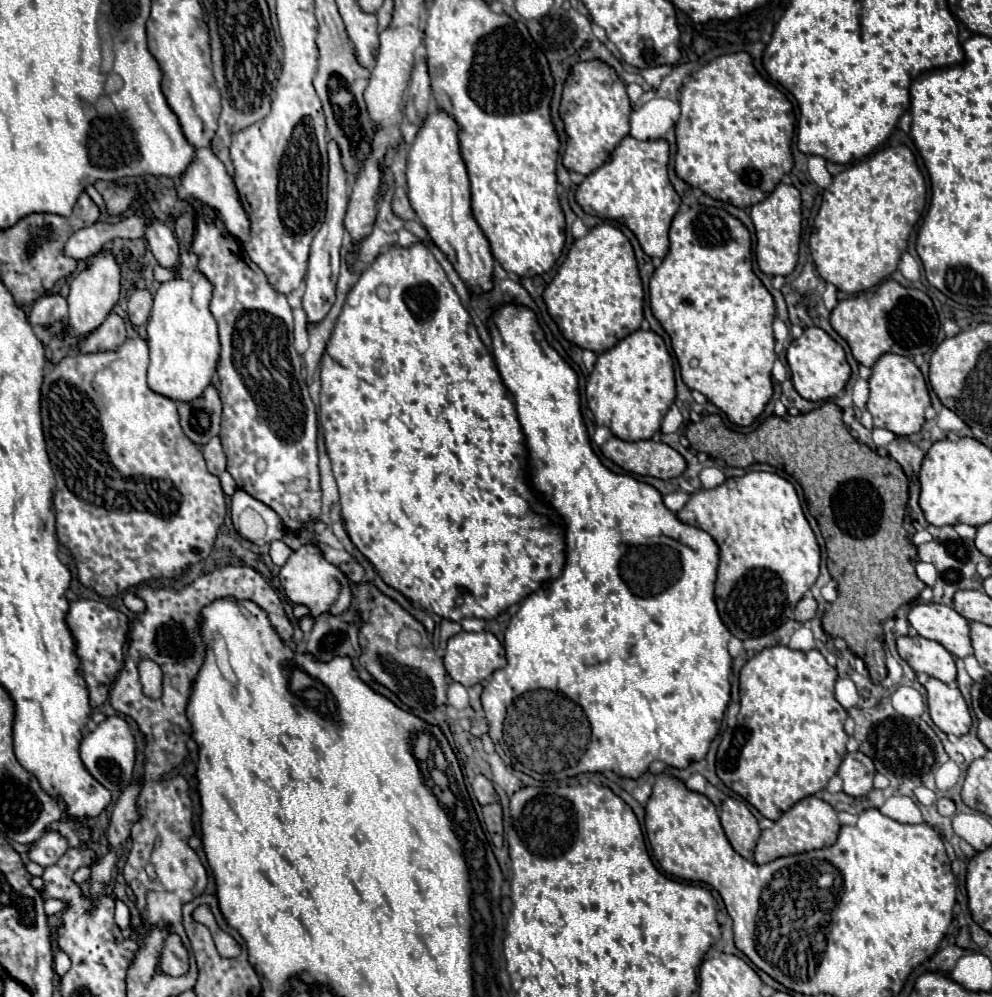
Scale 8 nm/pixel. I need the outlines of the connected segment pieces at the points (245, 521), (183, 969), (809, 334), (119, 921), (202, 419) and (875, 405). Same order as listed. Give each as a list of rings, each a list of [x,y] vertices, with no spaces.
[[[240,488],[232,496],[230,512],[236,532],[256,546],[270,544],[286,534],[282,518],[270,506],[264,506],[264,502],[254,500]]]
[[[168,934],[160,954],[160,970],[168,976],[184,976],[188,972],[188,952],[178,934]]]
[[[806,328],[800,338],[796,338],[788,346],[788,366],[792,372],[792,382],[798,394],[806,400],[820,402],[820,400],[830,400],[834,398],[840,390],[844,390],[846,382],[850,380],[850,364],[846,362],[844,348],[828,336],[822,328]]]
[[[121,900],[115,901],[115,922],[120,929],[130,925],[131,914],[127,905]]]
[[[208,386],[204,394],[192,402],[180,402],[178,412],[180,424],[194,444],[204,446],[212,436],[220,434],[222,402],[214,386]]]
[[[884,354],[878,358],[878,362],[872,366],[872,376],[870,376],[870,398],[868,398],[868,412],[874,418],[874,428],[886,428],[892,430],[896,436],[910,436],[916,434],[922,424],[924,424],[924,412],[926,408],[930,408],[930,394],[924,382],[924,376],[920,372],[920,368],[904,356],[898,354]]]

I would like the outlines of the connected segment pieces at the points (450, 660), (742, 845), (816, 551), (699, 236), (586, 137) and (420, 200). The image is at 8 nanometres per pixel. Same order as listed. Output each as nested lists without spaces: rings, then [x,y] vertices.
[[[460,632],[448,640],[444,668],[462,686],[474,686],[504,666],[504,648],[492,632]]]
[[[728,798],[720,810],[722,828],[732,844],[732,848],[746,860],[754,860],[754,846],[760,838],[760,826],[748,806],[740,800]]]
[[[748,472],[712,490],[698,490],[678,512],[684,524],[708,532],[720,548],[716,604],[726,628],[740,640],[770,634],[794,618],[798,600],[820,572],[820,546],[790,480],[774,472]]]
[[[696,204],[688,212],[678,212],[670,226],[670,252],[650,278],[650,306],[664,330],[670,334],[678,358],[682,380],[688,388],[708,396],[730,422],[750,426],[772,398],[772,366],[776,360],[772,322],[776,306],[752,270],[752,240],[748,228],[724,208]]]
[[[602,60],[576,64],[564,84],[560,104],[560,116],[568,134],[566,152],[562,156],[564,166],[580,174],[590,174],[600,164],[604,164],[610,152],[618,146],[618,142],[628,136],[630,112],[632,106],[626,94],[626,84],[620,80],[612,66]]]
[[[434,110],[424,118],[416,134],[416,140],[408,150],[406,176],[410,204],[424,228],[428,230],[434,244],[452,262],[454,270],[458,272],[466,288],[470,288],[476,294],[488,292],[492,288],[494,256],[490,252],[490,242],[484,236],[478,222],[474,220],[470,208],[470,180],[460,154],[458,124],[448,112]]]

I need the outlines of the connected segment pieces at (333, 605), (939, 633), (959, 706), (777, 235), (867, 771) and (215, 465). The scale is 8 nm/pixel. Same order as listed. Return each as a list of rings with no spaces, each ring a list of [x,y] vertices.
[[[304,544],[290,554],[286,564],[280,568],[280,584],[286,596],[296,604],[306,604],[310,608],[310,616],[320,616],[324,612],[342,614],[352,604],[352,588],[348,576],[334,564],[330,564],[316,544]]]
[[[916,604],[908,616],[912,628],[928,638],[940,642],[948,652],[958,658],[970,656],[970,622],[946,604]]]
[[[930,678],[924,688],[928,690],[928,710],[934,724],[946,734],[968,734],[972,716],[960,690],[952,684],[944,684],[938,678]]]
[[[778,184],[762,202],[752,206],[750,218],[756,228],[756,262],[764,274],[788,276],[798,262],[798,240],[802,232],[802,198],[792,184]]]
[[[860,750],[846,754],[838,768],[838,776],[842,778],[844,792],[848,796],[866,796],[872,790],[874,774],[874,762]]]
[[[212,438],[204,448],[202,448],[202,454],[204,454],[204,460],[208,464],[208,470],[216,476],[220,476],[224,470],[226,470],[226,456],[222,452],[222,444],[220,444],[220,438]]]

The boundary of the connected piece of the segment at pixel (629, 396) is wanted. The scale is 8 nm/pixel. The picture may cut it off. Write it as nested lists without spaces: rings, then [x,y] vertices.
[[[636,330],[628,338],[620,340],[614,348],[602,352],[594,364],[586,384],[586,400],[588,408],[596,416],[598,426],[608,426],[614,436],[620,440],[648,440],[652,438],[664,420],[664,414],[672,406],[676,398],[676,382],[674,382],[674,364],[672,356],[666,348],[662,336],[652,330]]]

